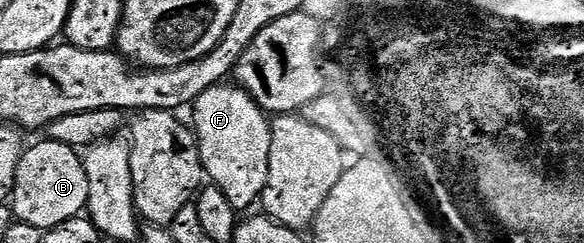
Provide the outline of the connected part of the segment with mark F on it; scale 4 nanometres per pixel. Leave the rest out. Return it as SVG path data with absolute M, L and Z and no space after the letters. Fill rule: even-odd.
M224 83L205 91L195 101L193 132L199 142L199 154L204 174L233 203L237 211L244 211L263 196L269 179L269 147L271 121L253 98L238 84Z

